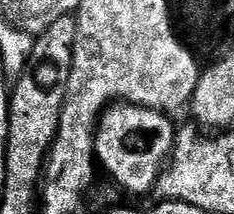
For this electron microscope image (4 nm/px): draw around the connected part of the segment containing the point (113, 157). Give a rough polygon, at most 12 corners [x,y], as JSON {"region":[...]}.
{"region":[[114,102],[97,123],[100,170],[133,195],[158,184],[168,114]]}

